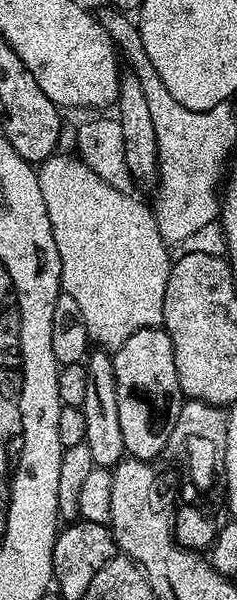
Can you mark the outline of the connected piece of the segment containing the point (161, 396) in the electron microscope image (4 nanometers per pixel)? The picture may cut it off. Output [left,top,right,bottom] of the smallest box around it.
[112,327,183,462]

